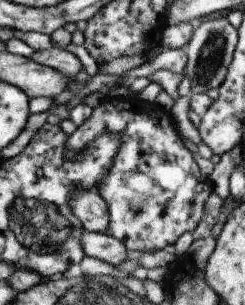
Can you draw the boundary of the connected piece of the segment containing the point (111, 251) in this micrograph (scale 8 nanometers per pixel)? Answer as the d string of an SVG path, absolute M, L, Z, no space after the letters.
M84 230L79 237L79 245L85 257L95 258L111 266L126 261L127 249L117 239L103 233L92 233Z

